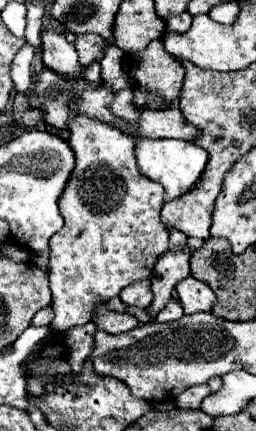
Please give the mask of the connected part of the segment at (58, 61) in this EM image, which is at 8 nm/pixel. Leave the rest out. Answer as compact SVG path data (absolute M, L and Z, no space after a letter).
M42 30L42 60L46 68L54 70L60 76L66 76L66 80L70 82L78 82L82 78L78 52L64 34L58 34L54 30Z

